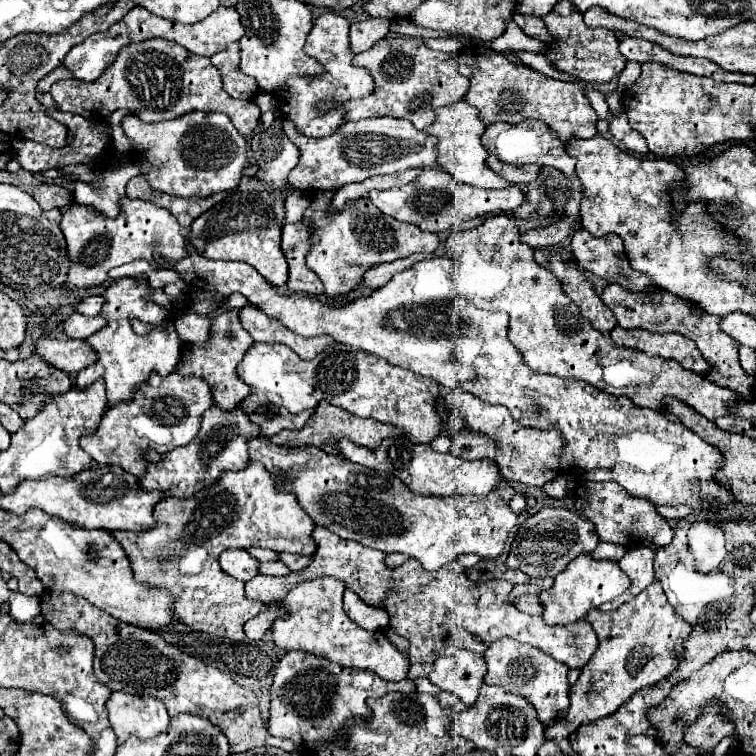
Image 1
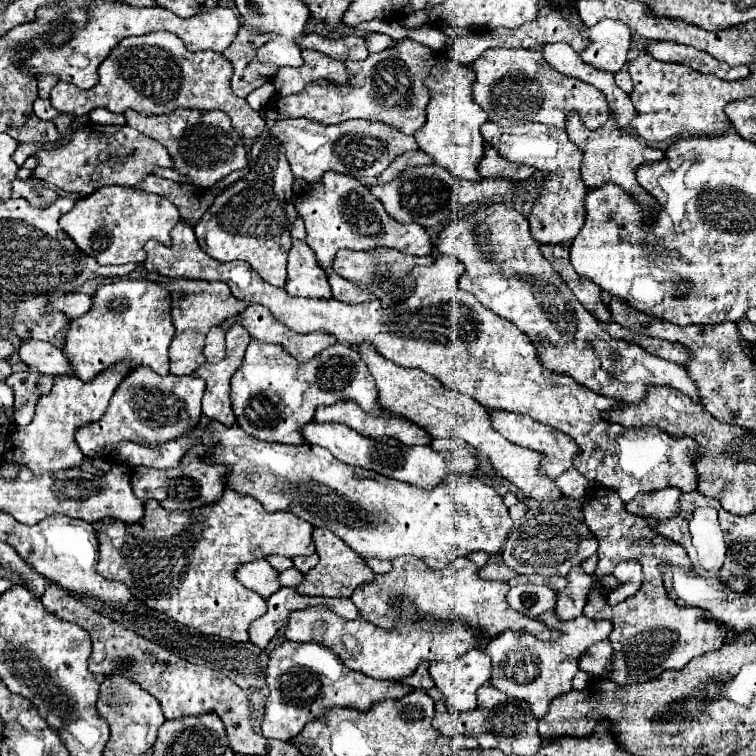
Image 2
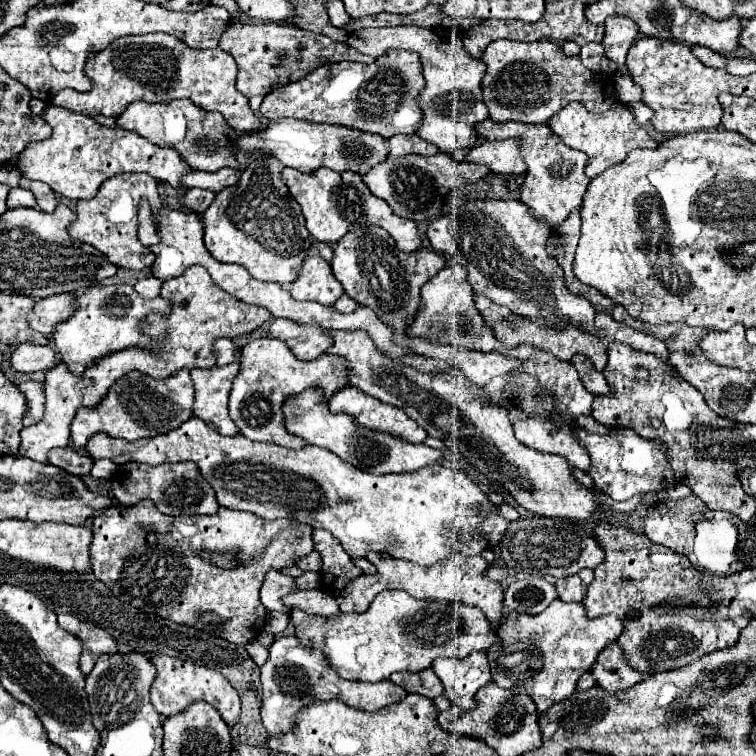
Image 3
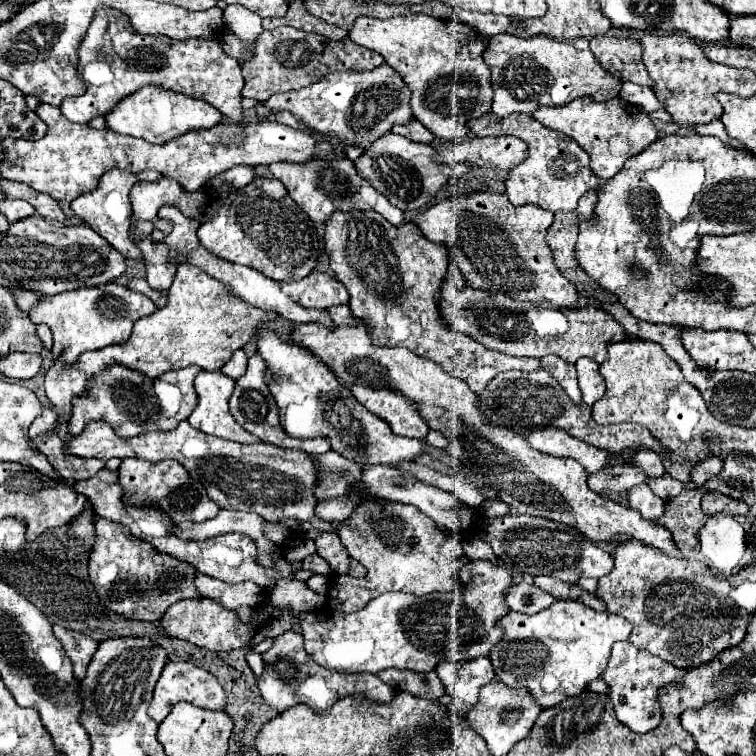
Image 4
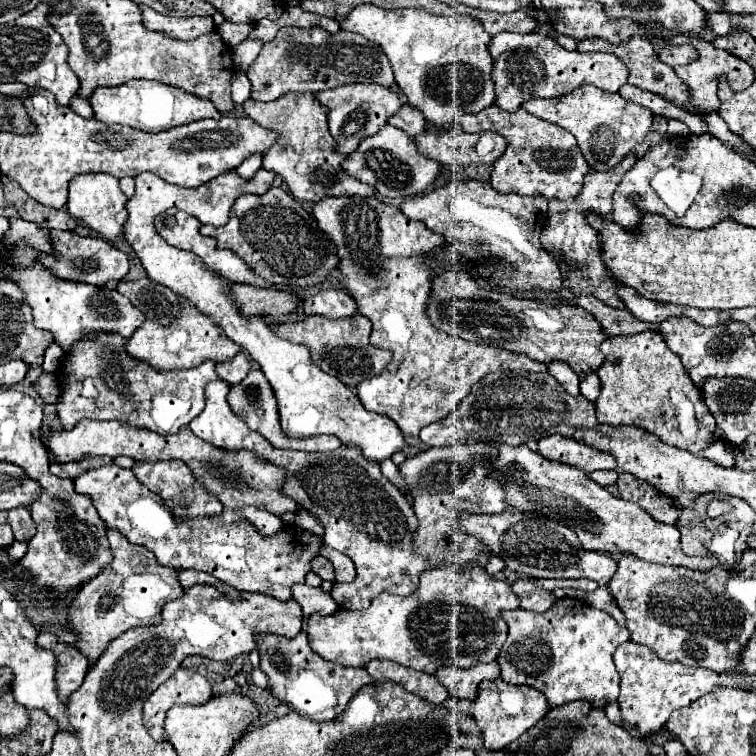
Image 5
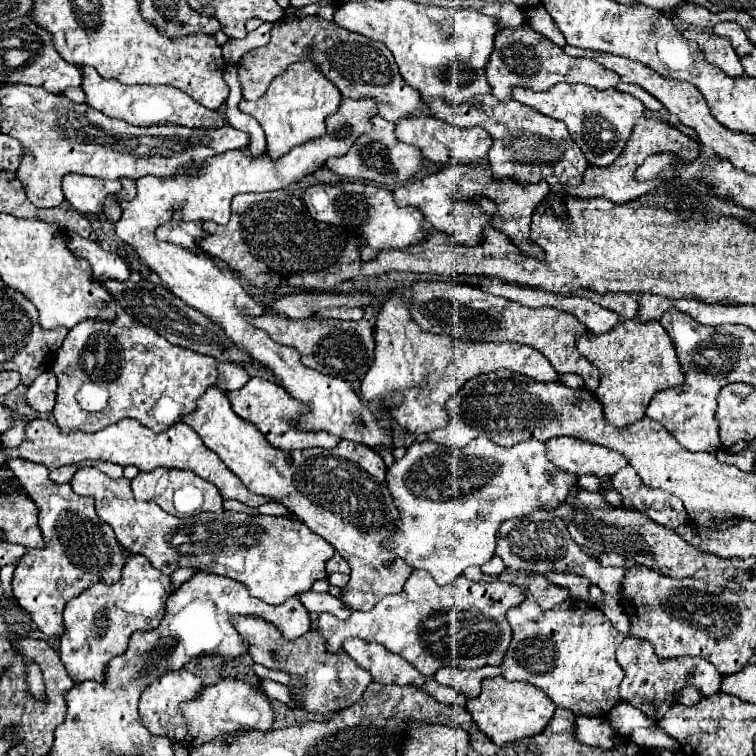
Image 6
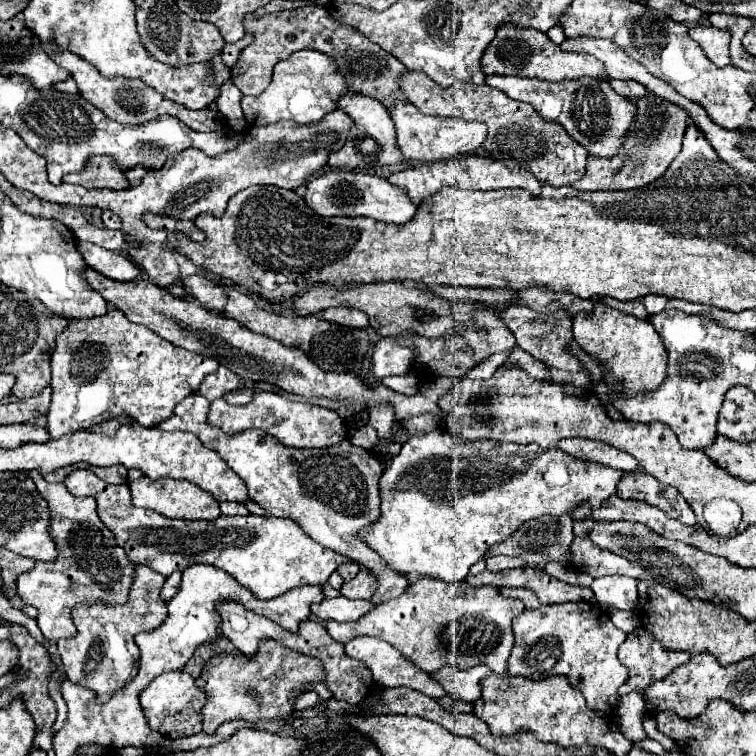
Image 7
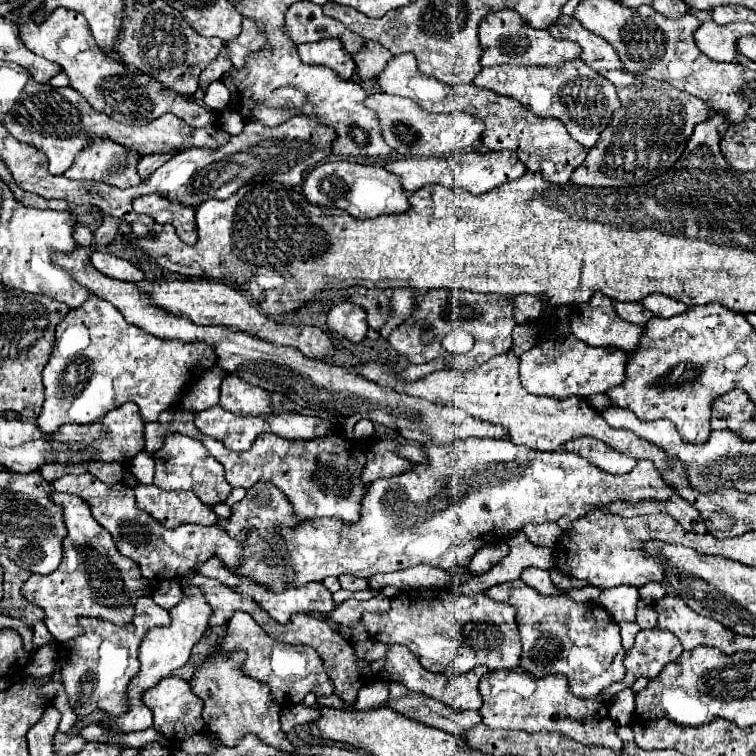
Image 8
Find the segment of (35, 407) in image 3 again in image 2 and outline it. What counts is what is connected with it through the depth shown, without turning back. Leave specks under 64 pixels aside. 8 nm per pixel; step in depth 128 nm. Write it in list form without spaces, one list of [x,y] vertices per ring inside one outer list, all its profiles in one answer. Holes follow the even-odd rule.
[[[18,372],[12,374],[8,380],[8,386],[14,390],[16,396],[16,424],[26,426],[32,420],[36,400],[50,392],[52,388],[52,378],[38,374],[38,372]]]

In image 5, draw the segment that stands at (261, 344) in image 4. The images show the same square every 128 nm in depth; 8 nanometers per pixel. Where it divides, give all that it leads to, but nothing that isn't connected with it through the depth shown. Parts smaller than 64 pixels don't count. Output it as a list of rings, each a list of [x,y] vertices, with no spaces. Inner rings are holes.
[[[260,168],[260,172],[256,172],[252,180],[240,180],[240,176],[236,176],[236,170],[232,170],[232,172],[224,172],[222,176],[216,176],[216,180],[210,180],[200,188],[188,190],[182,186],[172,186],[158,176],[144,172],[136,176],[136,196],[126,202],[128,218],[124,222],[124,238],[140,258],[150,280],[170,288],[178,296],[188,298],[188,302],[192,302],[200,312],[208,314],[208,318],[212,318],[212,322],[220,326],[234,344],[242,346],[248,352],[248,356],[258,362],[260,370],[264,372],[264,376],[274,388],[280,406],[282,430],[288,436],[310,438],[318,434],[334,434],[340,438],[342,444],[356,444],[358,448],[362,448],[362,454],[368,460],[382,462],[390,458],[394,452],[402,450],[404,446],[404,436],[396,428],[396,424],[386,416],[368,412],[348,386],[344,386],[340,380],[328,376],[316,364],[312,364],[308,348],[278,338],[274,332],[270,332],[264,318],[256,318],[256,316],[244,318],[234,302],[234,296],[230,294],[232,284],[228,280],[208,270],[196,254],[170,246],[155,231],[154,218],[168,208],[180,208],[196,216],[204,224],[222,226],[228,222],[230,206],[240,194],[260,196],[262,192],[268,192],[268,188],[272,188],[274,178],[276,178],[274,172]]]

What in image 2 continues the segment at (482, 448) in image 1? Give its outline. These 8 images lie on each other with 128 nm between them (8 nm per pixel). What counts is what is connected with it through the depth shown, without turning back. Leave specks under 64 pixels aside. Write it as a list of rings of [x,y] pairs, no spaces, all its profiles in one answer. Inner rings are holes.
[[[492,410],[492,426],[494,430],[498,430],[500,434],[504,434],[504,438],[508,438],[510,442],[518,444],[518,446],[526,446],[532,448],[540,454],[546,456],[546,472],[552,478],[558,478],[562,472],[566,472],[572,466],[572,460],[576,456],[576,452],[580,452],[580,448],[576,448],[574,440],[566,434],[562,434],[556,428],[548,428],[546,424],[540,424],[528,416],[520,416],[520,414],[512,414],[512,412],[500,412],[500,410]]]

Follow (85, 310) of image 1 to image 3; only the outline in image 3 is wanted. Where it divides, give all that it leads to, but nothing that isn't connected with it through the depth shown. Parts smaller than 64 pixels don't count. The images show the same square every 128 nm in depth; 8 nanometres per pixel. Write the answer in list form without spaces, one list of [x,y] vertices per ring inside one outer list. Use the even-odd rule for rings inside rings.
[[[56,294],[56,296],[48,296],[48,298],[38,300],[34,304],[32,312],[28,314],[30,328],[48,338],[52,334],[54,326],[60,320],[66,320],[76,310],[74,300],[76,300],[76,296],[70,296],[70,294]]]

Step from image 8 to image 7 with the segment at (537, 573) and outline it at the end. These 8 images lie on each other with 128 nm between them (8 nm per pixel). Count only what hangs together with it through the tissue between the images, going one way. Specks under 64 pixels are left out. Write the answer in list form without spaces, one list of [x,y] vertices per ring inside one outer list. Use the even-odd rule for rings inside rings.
[[[550,578],[548,584],[546,580],[536,580],[532,588],[542,604],[558,604],[558,602],[578,602],[578,600],[590,600],[592,590],[590,588],[580,588],[580,586],[570,586],[564,584],[556,578]]]

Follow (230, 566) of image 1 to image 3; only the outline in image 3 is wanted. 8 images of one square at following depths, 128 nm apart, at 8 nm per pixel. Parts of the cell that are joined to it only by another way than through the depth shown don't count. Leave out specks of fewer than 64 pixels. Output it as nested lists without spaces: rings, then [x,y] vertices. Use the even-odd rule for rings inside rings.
[[[270,570],[264,578],[264,584],[260,588],[260,602],[262,606],[268,610],[268,612],[288,612],[288,608],[284,608],[282,604],[282,598],[286,594],[292,594],[296,592],[296,582],[282,574],[282,572],[276,572],[276,570]]]

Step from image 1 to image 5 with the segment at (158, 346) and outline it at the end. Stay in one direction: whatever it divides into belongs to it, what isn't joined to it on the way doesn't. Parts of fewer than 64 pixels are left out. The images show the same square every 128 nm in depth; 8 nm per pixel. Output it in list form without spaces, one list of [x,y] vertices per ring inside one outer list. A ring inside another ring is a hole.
[[[36,260],[34,266],[28,268],[4,262],[2,268],[8,280],[18,284],[18,288],[24,292],[24,302],[32,306],[36,328],[52,332],[56,344],[60,344],[64,352],[68,352],[76,340],[90,332],[118,332],[120,336],[130,338],[134,330],[140,328],[144,322],[144,314],[116,290],[60,280],[58,276],[52,276],[40,260]]]

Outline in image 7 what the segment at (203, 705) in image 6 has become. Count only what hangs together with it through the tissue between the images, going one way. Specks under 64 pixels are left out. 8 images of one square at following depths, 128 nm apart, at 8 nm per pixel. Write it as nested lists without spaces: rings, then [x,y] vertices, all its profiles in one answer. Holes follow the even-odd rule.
[[[262,640],[258,652],[254,656],[234,656],[234,654],[216,654],[204,666],[198,684],[206,692],[208,702],[202,708],[204,716],[204,732],[214,734],[222,722],[228,720],[272,720],[272,718],[288,718],[294,712],[294,702],[306,688],[314,682],[324,682],[326,672],[320,660],[298,654],[286,646],[280,646],[274,640]],[[256,686],[258,696],[250,696],[246,690]],[[292,696],[292,710],[290,710]]]

